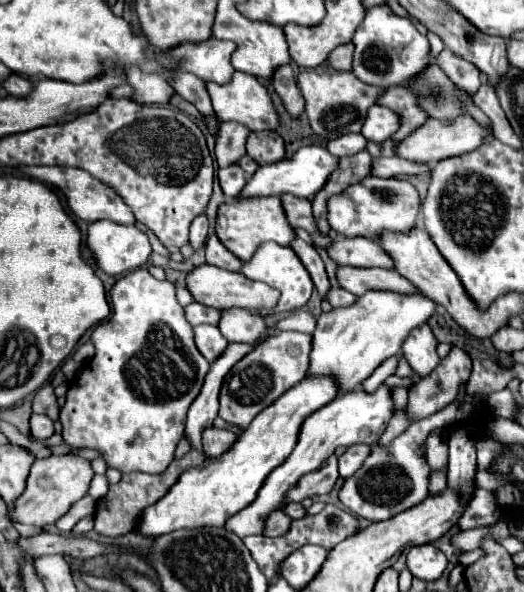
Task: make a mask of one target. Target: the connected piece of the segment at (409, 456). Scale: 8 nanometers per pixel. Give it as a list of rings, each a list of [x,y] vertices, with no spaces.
[[[450,404],[444,410],[418,420],[410,426],[410,430],[402,432],[398,438],[394,438],[394,442],[390,444],[390,450],[378,450],[378,446],[372,446],[372,454],[366,458],[366,462],[362,464],[362,468],[352,474],[350,478],[344,480],[344,486],[340,490],[340,500],[342,504],[356,516],[360,518],[368,518],[372,522],[382,522],[388,520],[416,504],[420,504],[426,496],[428,496],[428,474],[430,468],[426,464],[426,460],[422,458],[422,454],[418,454],[418,446],[422,446],[424,438],[436,430],[436,428],[444,428],[450,426],[452,422],[458,422],[458,418],[462,418],[462,414],[466,414],[466,410],[462,410],[462,404]]]

